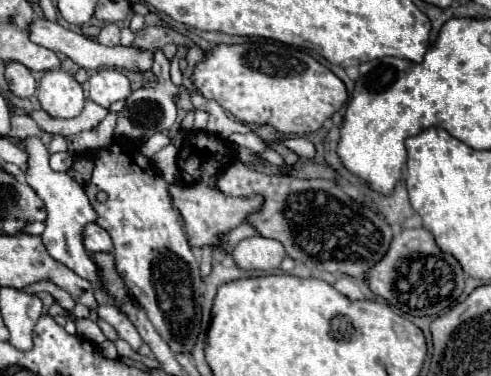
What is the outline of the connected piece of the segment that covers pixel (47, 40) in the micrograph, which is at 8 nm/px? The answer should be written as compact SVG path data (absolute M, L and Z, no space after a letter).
M35 19L33 21L33 25L31 25L31 41L41 45L41 47L47 47L51 51L59 51L59 53L67 55L71 61L75 61L79 67L83 67L87 71L97 71L101 67L117 67L117 69L127 69L131 73L145 73L153 65L153 53L151 51L133 47L133 45L129 45L129 47L125 47L125 45L105 47L105 45L97 43L95 39L89 39L83 33L69 31L69 29L61 27L59 23L45 21L45 19Z

